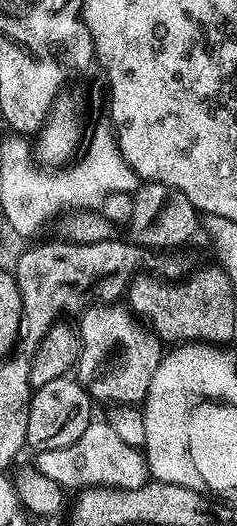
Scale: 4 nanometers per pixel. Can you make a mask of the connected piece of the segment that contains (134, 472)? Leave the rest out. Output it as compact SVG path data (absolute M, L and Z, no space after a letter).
M92 420L89 427L85 427L81 439L77 439L77 443L69 443L69 447L57 447L53 451L38 450L34 454L34 468L45 477L45 479L53 479L53 483L57 483L64 491L82 491L85 489L97 489L100 491L118 491L121 489L136 489L147 484L149 474L147 471L147 458L140 450L129 447L129 443L125 443L117 435L117 431L113 431L113 427L107 424L106 420Z

